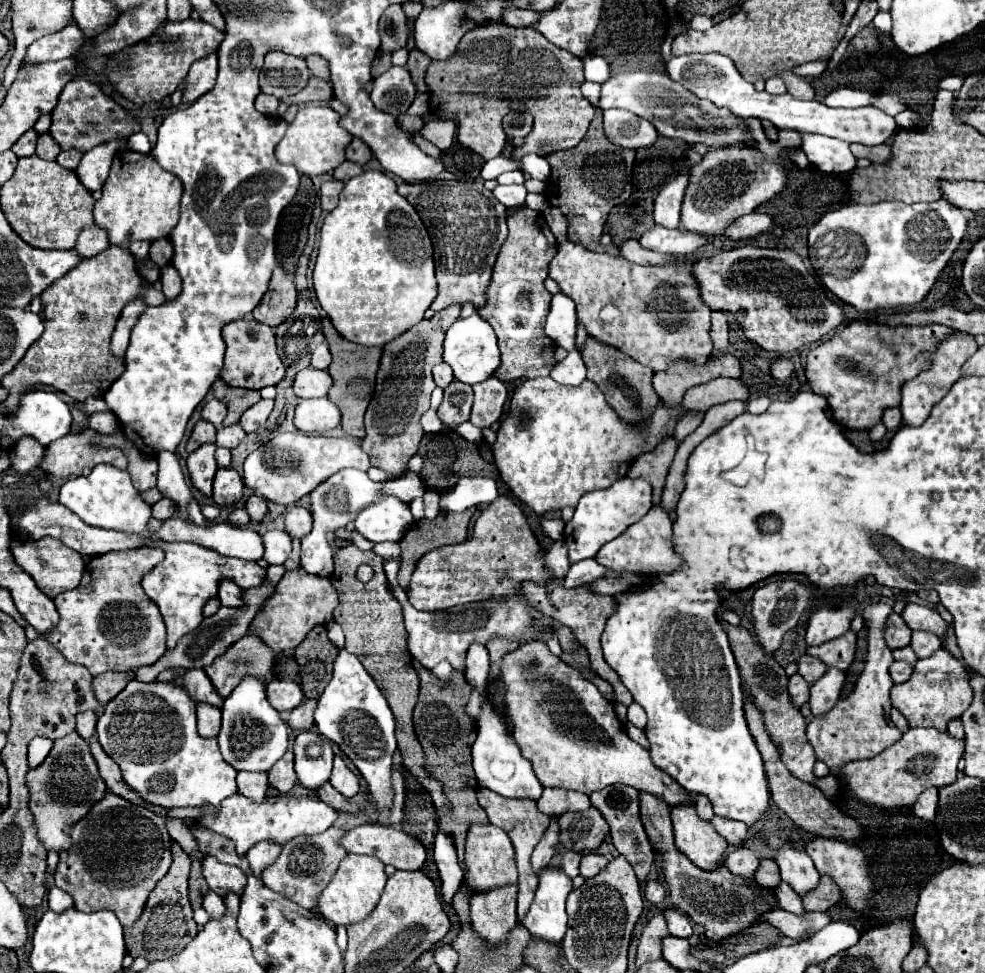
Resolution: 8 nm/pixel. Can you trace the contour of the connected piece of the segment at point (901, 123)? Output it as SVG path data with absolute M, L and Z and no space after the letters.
M907 108L907 110L903 110L903 112L899 112L899 114L895 116L895 122L897 122L899 128L909 130L909 128L913 128L913 126L919 124L919 114L917 114L915 110Z

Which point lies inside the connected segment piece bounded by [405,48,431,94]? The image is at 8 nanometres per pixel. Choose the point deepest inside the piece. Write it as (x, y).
(418, 62)

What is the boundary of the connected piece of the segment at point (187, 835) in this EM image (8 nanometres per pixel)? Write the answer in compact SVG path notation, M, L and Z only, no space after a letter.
M167 818L167 830L171 834L171 838L175 842L179 842L179 846L195 858L203 858L203 852L199 852L199 848L195 846L195 840L191 838L191 830L185 826L185 822L181 818Z

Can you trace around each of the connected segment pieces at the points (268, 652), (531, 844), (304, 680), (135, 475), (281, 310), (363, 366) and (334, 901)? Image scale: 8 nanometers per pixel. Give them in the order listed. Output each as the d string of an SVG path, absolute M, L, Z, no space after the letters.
M247 634L203 670L213 682L217 694L225 698L227 694L231 694L233 686L237 686L237 682L245 674L255 674L267 680L273 668L273 660L275 660L273 650L265 646L257 636Z
M481 788L477 790L477 798L479 798L479 804L481 808L487 812L489 816L489 822L503 828L513 846L515 846L515 860L517 860L517 870L519 870L519 902L517 902L517 916L519 920L527 914L531 902L533 902L533 896L535 896L535 890L537 890L537 874L533 872L531 868L531 854L533 854L533 848L537 846L537 842L541 840L541 834L545 834L547 826L549 826L549 816L539 812L537 810L537 804L533 800L511 800L511 798L503 798L487 788Z
M317 626L297 646L295 660L301 668L301 688L305 698L319 698L333 676L333 662L339 650L329 642L325 626Z
M115 432L115 434L109 434L109 436L95 434L93 442L99 444L99 446L111 446L111 448L119 448L119 450L125 452L125 456L129 460L127 470L131 474L133 484L139 488L139 492L155 486L155 482L157 482L157 460L139 454L133 440L125 438L123 432Z
M277 266L273 270L269 292L263 296L261 304L253 310L253 318L267 326L279 326L293 314L295 302L297 302L295 284L291 276L281 266Z
M323 318L323 334L325 340L329 342L329 350L333 354L333 362L329 366L329 374L333 378L333 386L329 390L329 398L337 404L337 408L341 410L341 428L355 438L365 438L365 428L363 428L363 414L369 406L371 394L373 394L373 386L375 386L375 374L379 368L379 360L381 360L381 348L367 348L367 346L359 346L359 344L351 344L349 340L345 340L331 324L329 318Z
M349 854L335 878L331 880L331 884L323 890L323 894L319 896L319 912L321 916L335 924L335 926L347 926L347 924L353 924L353 922L359 922L363 918L367 918L371 914L371 910L377 906L379 898L381 898L381 892L385 888L385 882L387 882L387 876L383 872L385 864L379 862L377 858L371 858L371 856L359 856L359 854Z

